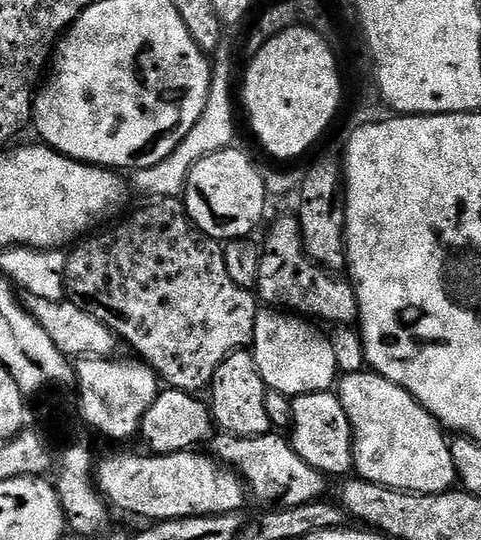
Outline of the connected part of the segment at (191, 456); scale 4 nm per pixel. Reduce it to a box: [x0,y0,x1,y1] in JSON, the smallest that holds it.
[93,451,249,522]

